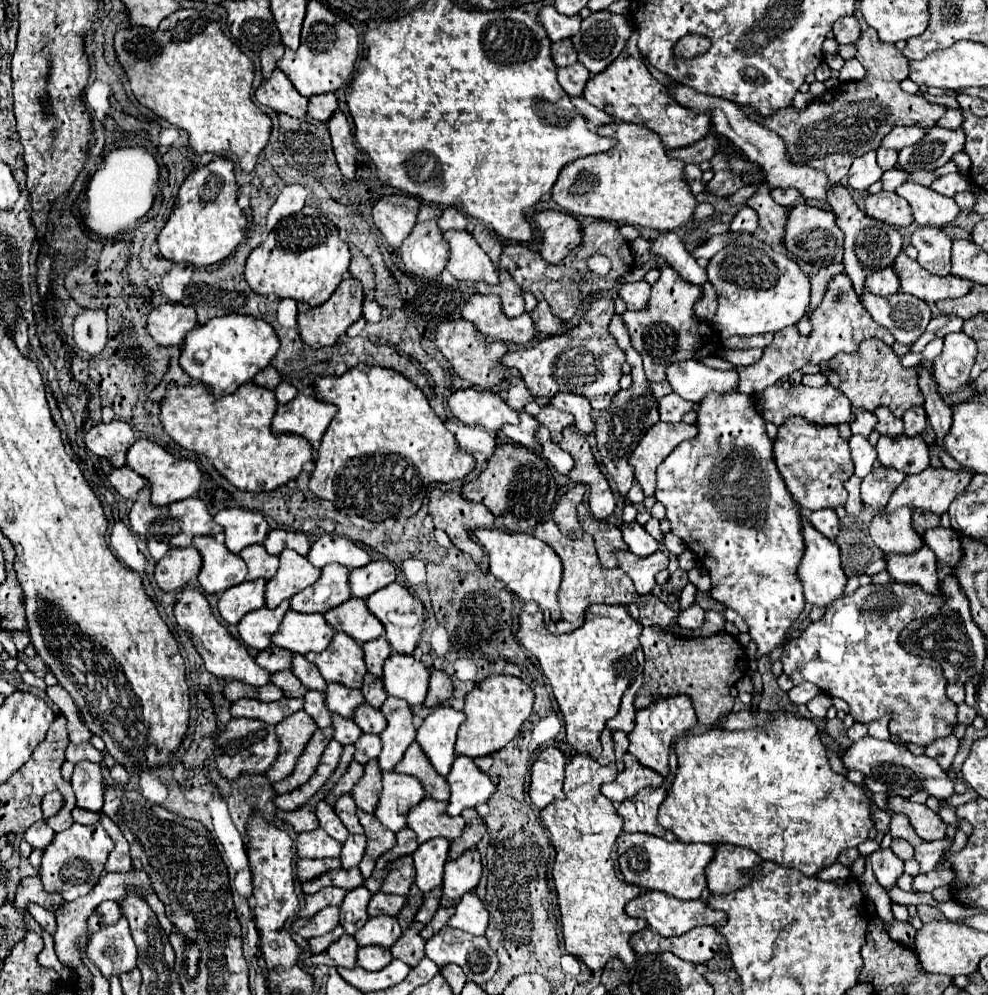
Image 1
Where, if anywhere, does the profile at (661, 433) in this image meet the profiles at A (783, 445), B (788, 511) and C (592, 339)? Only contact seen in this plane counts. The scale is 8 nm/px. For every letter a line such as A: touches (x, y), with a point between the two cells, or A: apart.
A: apart
B: touches (669, 454)
C: apart

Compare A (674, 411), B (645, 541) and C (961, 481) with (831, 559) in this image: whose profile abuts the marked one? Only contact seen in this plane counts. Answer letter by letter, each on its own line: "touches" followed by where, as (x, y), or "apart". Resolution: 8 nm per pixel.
A: apart
B: apart
C: apart

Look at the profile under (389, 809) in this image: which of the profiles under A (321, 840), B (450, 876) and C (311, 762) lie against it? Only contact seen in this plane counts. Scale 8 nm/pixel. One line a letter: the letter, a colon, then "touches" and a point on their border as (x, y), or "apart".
A: apart
B: apart
C: apart

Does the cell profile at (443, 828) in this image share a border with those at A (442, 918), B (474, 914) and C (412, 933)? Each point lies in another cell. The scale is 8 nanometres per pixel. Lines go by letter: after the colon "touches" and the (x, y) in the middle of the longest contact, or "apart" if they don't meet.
A: apart
B: apart
C: apart

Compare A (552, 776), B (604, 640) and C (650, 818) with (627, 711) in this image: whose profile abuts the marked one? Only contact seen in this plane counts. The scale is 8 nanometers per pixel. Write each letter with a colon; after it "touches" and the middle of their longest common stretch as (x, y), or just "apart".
A: apart
B: touches (620, 699)
C: apart

